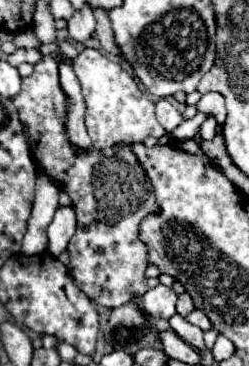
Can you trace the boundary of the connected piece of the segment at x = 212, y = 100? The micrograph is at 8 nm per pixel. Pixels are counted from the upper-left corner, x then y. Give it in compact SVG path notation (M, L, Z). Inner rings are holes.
M205 93L205 95L201 95L201 99L199 99L199 103L195 107L197 107L197 111L201 111L205 115L211 113L217 119L219 125L225 123L225 99L223 99L223 95Z

